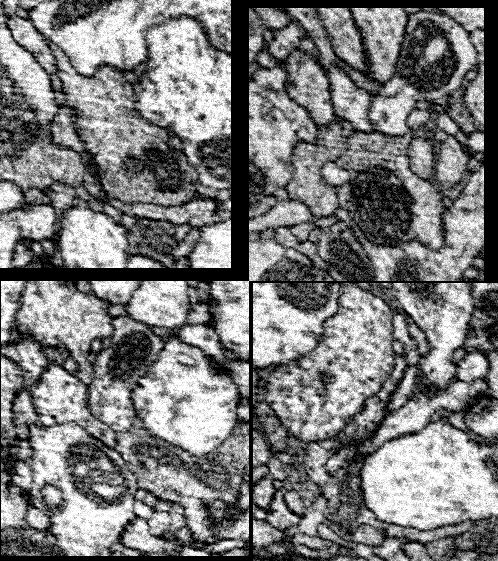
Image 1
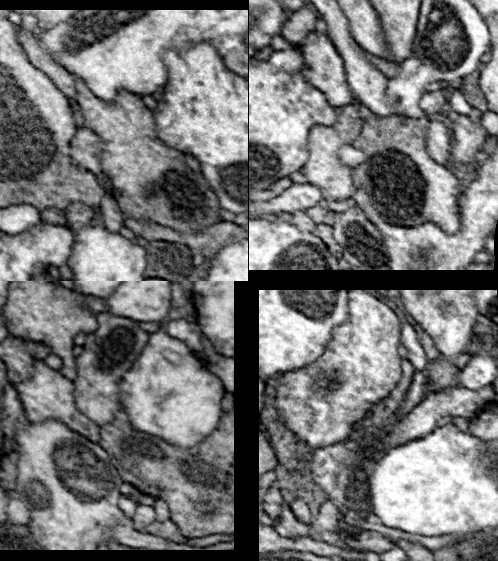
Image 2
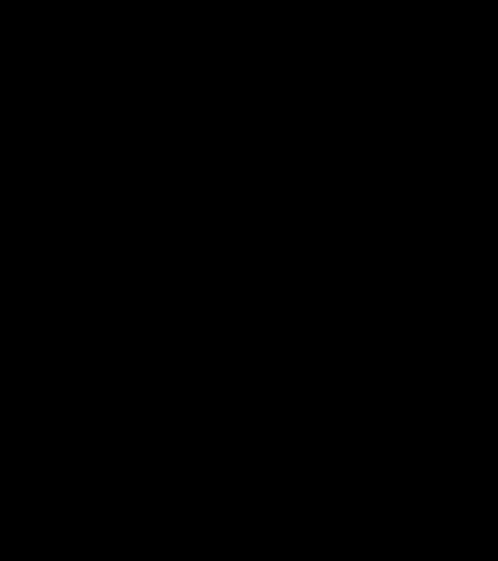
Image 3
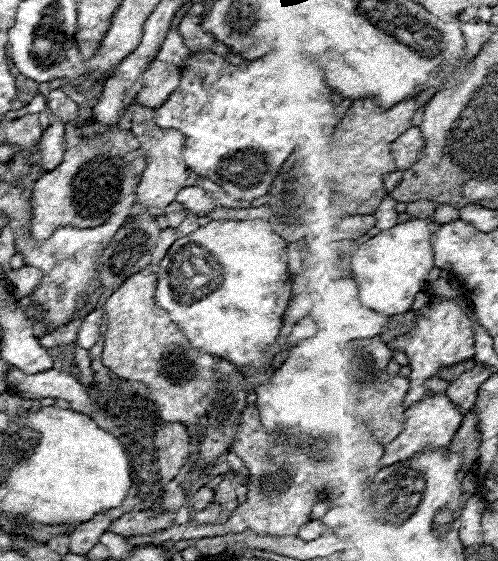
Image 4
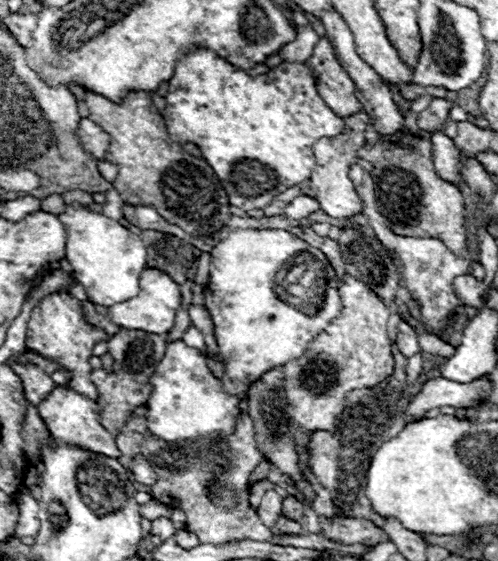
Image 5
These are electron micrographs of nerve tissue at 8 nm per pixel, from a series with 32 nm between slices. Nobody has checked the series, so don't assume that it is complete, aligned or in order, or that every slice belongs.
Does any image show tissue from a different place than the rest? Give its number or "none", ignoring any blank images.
none

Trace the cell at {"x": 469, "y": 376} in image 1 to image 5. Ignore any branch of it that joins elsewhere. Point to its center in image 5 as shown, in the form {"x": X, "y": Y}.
{"x": 476, "y": 357}

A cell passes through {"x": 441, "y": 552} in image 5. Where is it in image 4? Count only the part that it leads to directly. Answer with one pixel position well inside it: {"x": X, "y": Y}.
{"x": 60, "y": 545}

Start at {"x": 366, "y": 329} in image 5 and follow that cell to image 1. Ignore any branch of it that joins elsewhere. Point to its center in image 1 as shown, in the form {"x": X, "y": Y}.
{"x": 315, "y": 396}

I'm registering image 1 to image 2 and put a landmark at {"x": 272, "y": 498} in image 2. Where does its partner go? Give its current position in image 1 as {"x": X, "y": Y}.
{"x": 265, "y": 491}

